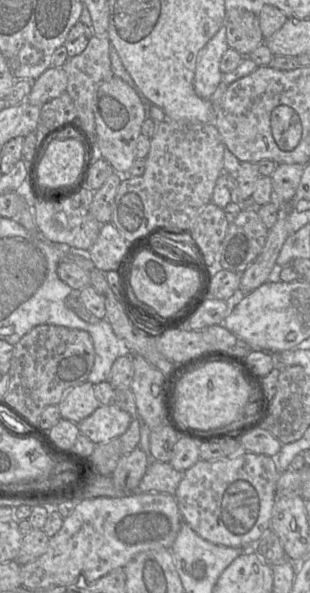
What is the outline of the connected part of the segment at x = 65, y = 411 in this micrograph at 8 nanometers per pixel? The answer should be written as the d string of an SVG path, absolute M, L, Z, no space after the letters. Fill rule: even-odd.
M87 381L70 389L57 406L61 418L79 424L100 405L94 393L94 385Z

